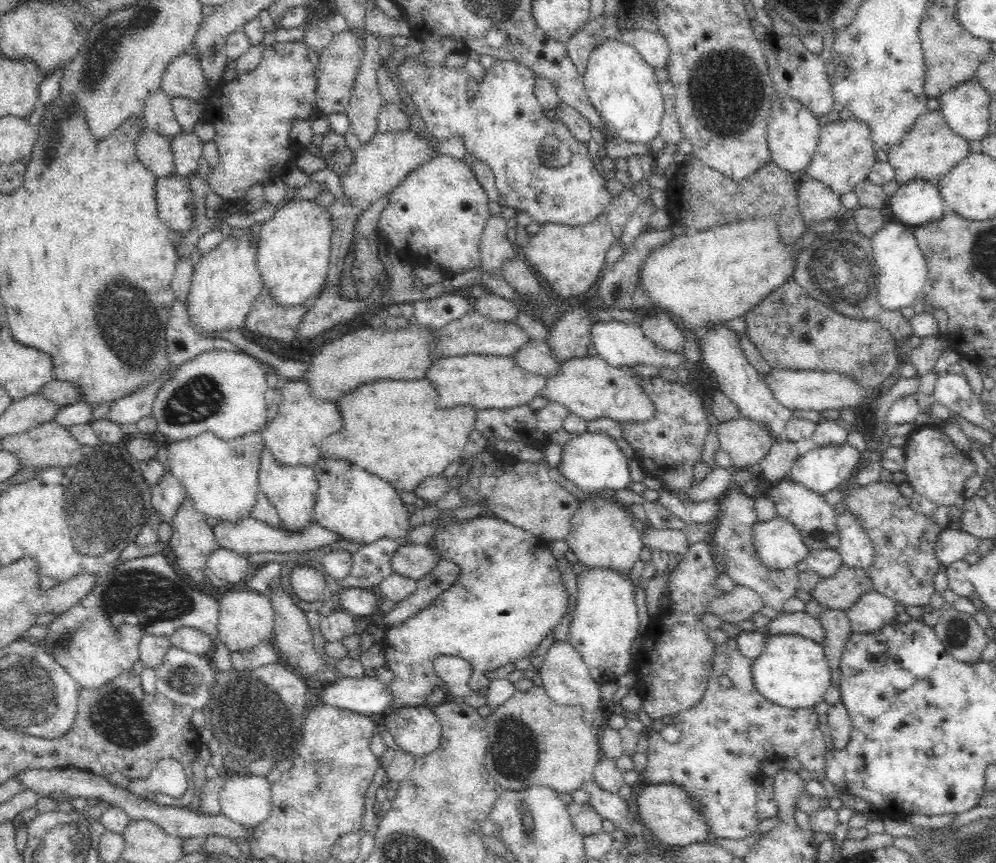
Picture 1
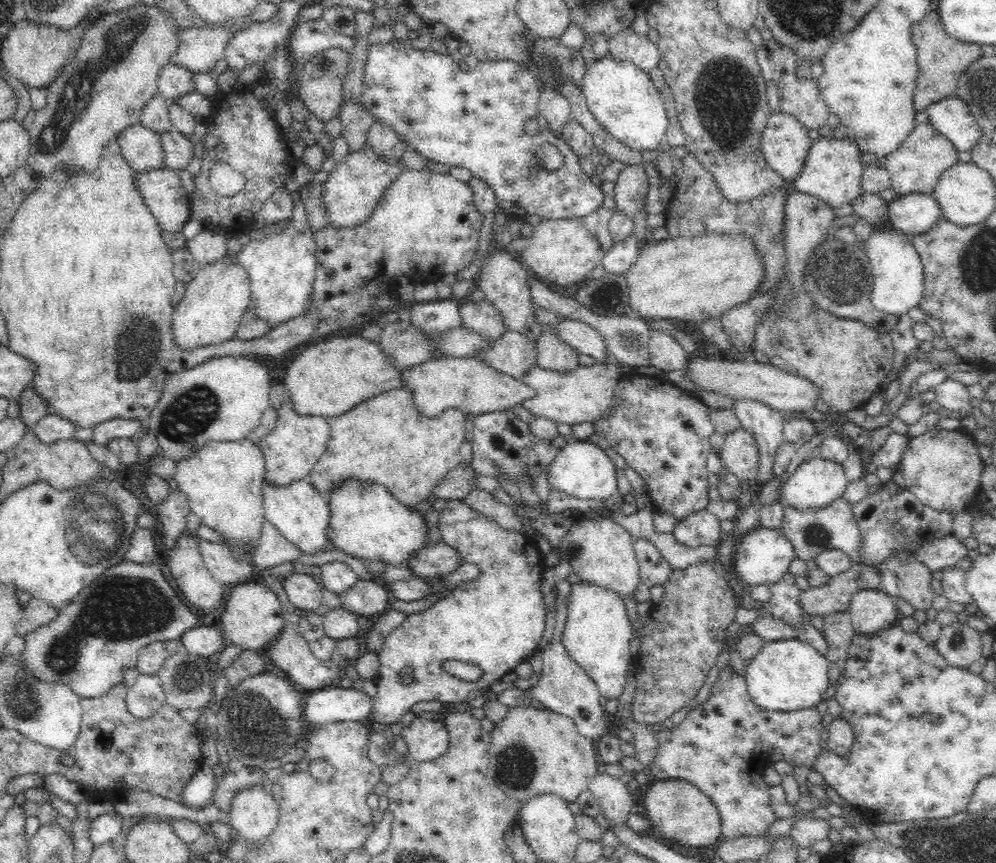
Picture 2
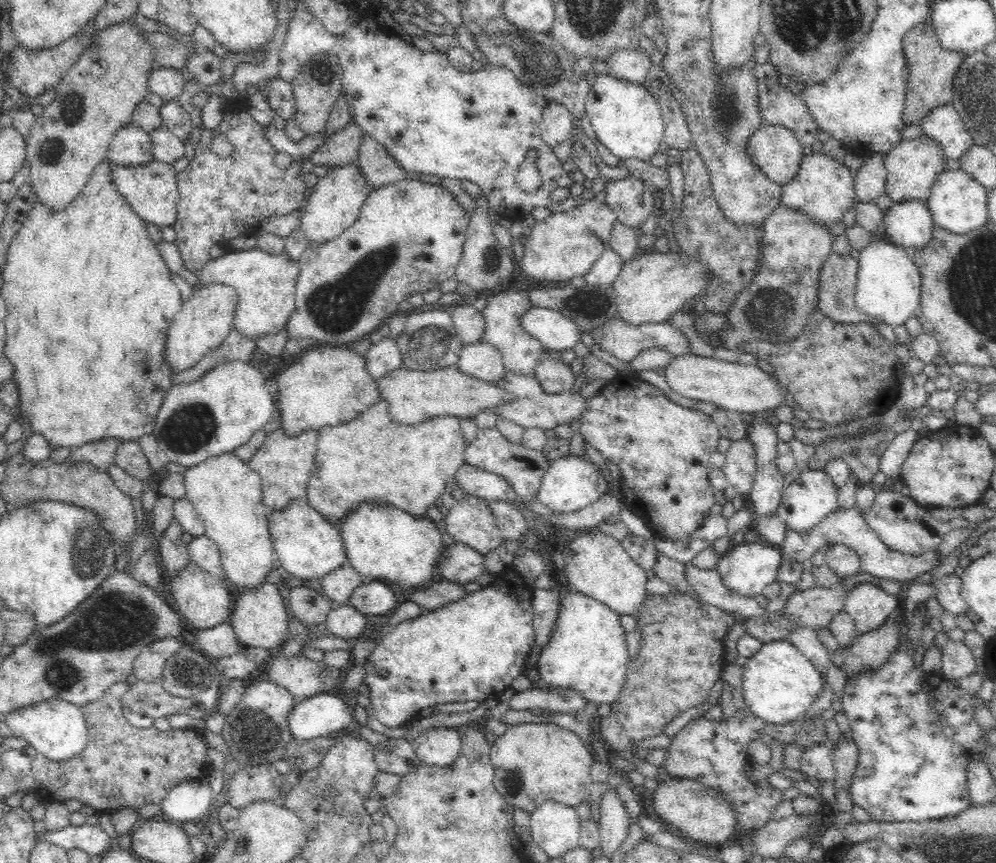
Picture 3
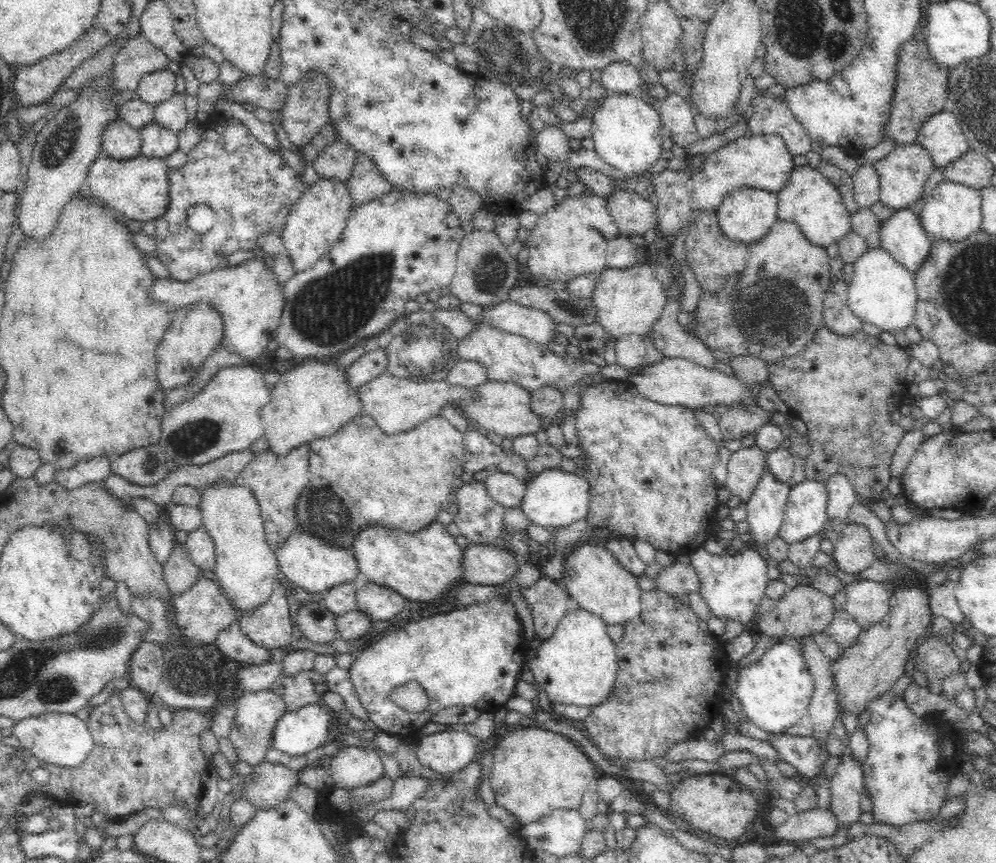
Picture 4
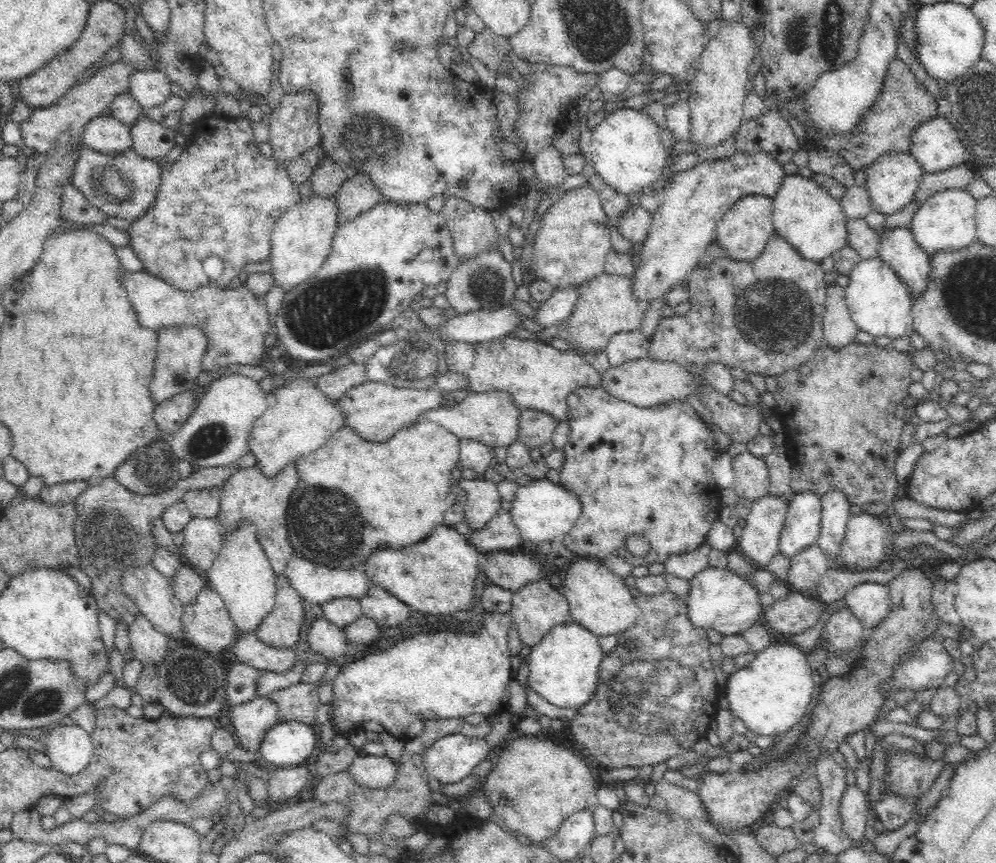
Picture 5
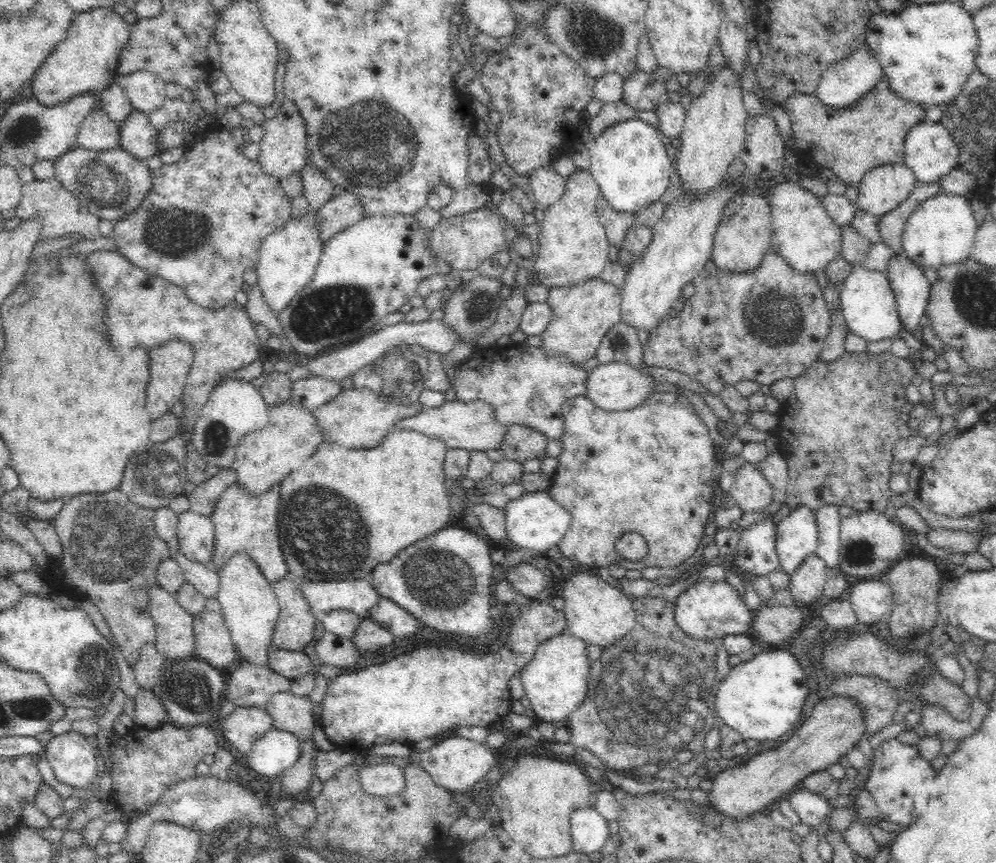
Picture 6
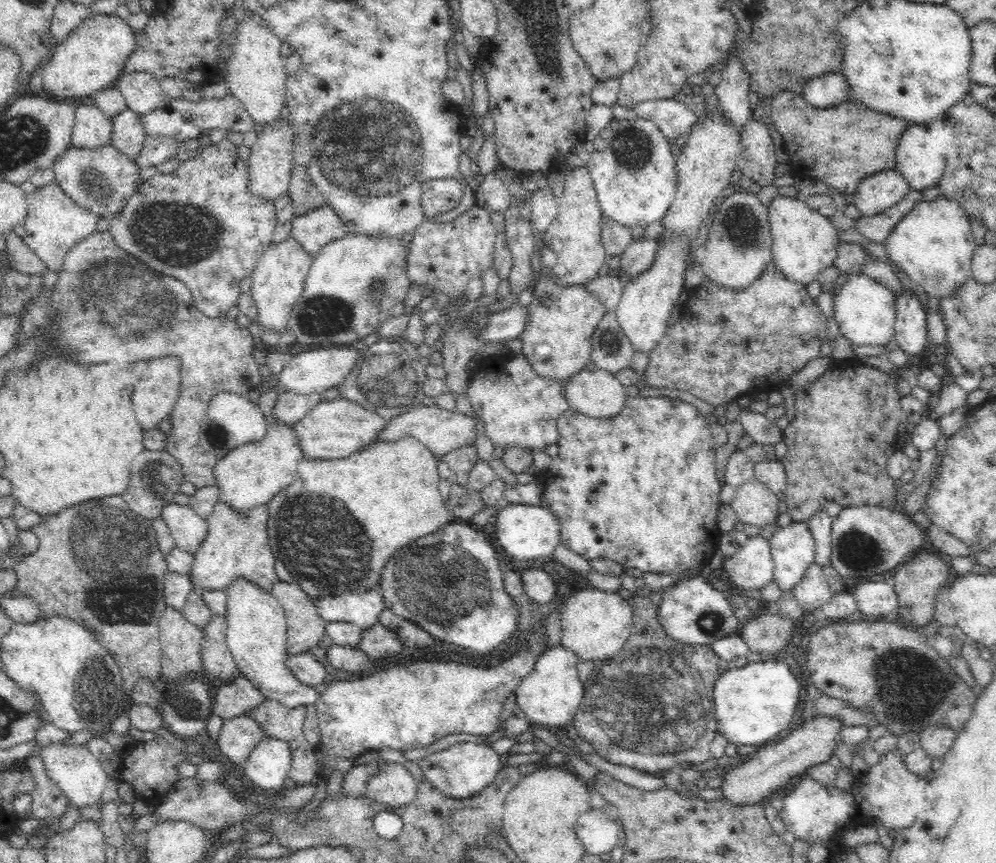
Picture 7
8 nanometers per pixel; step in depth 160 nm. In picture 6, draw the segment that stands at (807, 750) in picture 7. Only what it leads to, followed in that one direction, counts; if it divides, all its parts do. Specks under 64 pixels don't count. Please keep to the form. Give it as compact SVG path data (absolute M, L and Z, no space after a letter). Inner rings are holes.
M848 696L825 698L815 704L811 715L796 730L790 740L774 750L761 751L744 765L723 769L708 792L712 808L732 820L746 820L768 804L778 803L798 782L814 772L827 770L858 744L866 733L863 708Z

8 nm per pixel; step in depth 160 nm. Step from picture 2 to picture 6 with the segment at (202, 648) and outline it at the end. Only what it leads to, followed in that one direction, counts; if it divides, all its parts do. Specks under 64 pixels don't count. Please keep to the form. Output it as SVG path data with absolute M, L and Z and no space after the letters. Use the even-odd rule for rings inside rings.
M270 646L266 652L268 668L286 679L302 678L312 673L315 659L308 657L304 651L282 650Z

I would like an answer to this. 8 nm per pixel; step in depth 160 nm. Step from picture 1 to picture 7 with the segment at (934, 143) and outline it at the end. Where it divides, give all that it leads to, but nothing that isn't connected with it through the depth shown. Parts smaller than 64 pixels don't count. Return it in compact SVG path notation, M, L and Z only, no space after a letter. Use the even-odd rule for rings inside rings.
M881 170L858 183L853 204L862 216L872 216L898 204L908 191L906 179L897 170Z

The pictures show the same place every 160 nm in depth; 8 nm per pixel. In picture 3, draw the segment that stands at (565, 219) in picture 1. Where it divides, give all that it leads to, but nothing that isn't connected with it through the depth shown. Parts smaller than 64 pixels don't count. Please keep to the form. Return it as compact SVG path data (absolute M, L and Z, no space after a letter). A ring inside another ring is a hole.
M351 1L353 23L342 34L332 34L324 23L308 9L296 7L290 16L289 26L283 45L280 47L280 67L278 76L286 82L294 80L296 72L308 62L309 58L320 52L329 52L339 58L343 71L341 90L345 94L351 121L355 122L365 136L371 136L388 150L388 154L405 170L408 177L417 178L416 174L433 174L439 178L470 180L480 187L488 201L495 218L505 217L518 222L533 208L543 206L552 213L564 212L580 206L586 199L568 197L554 202L550 192L559 186L567 187L570 177L563 165L554 155L552 147L542 140L540 122L542 108L546 98L533 91L532 86L524 84L510 69L496 64L482 66L477 72L459 72L448 62L445 53L422 52L400 31L393 32L383 23L378 22L376 2L370 2L367 9L358 9ZM530 151L537 153L536 168L542 184L534 192L526 192L516 185L518 166L524 162Z

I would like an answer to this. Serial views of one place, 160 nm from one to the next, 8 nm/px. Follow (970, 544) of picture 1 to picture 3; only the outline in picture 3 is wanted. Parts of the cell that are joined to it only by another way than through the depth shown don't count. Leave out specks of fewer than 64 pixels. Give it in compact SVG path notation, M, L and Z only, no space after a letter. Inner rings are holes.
M855 505L848 509L835 509L829 515L824 516L820 520L820 524L816 524L810 530L796 532L787 528L784 537L781 552L788 559L792 558L796 562L804 562L808 558L811 559L813 554L824 546L844 544L858 555L861 570L872 574L872 576L888 580L911 582L919 574L929 572L941 563L940 559L938 559L938 549L912 556L894 552L887 548L886 544L883 544L878 534L876 534L876 531L868 526L864 515L858 511Z

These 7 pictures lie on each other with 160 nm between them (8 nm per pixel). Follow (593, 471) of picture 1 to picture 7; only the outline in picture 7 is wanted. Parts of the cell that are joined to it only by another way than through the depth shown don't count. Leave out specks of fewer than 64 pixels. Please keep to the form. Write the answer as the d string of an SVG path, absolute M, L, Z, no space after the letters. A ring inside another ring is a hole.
M508 504L508 506L498 510L495 527L498 546L506 552L508 562L514 562L516 566L522 566L522 562L535 562L538 558L544 559L544 561L551 560L556 547L561 544L559 520L540 504Z

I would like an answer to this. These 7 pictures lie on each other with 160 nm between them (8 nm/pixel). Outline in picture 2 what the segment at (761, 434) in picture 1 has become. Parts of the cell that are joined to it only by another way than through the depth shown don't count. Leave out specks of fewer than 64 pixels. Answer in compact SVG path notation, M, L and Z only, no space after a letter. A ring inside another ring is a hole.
M742 427L725 435L720 446L721 462L742 486L754 483L759 465L759 450L753 436Z

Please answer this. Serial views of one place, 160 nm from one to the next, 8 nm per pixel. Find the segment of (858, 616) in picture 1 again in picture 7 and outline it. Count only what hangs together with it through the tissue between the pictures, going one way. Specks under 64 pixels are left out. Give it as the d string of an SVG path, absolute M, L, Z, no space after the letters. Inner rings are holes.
M862 582L852 590L860 612L868 617L884 616L889 612L896 612L898 595L894 585L886 582Z

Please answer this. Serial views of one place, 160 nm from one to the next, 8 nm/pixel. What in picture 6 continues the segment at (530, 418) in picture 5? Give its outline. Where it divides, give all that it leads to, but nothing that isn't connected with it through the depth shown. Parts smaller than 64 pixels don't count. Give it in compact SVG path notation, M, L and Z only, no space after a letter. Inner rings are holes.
M512 424L507 428L499 448L503 450L504 458L524 462L537 458L549 441L546 436L529 426Z

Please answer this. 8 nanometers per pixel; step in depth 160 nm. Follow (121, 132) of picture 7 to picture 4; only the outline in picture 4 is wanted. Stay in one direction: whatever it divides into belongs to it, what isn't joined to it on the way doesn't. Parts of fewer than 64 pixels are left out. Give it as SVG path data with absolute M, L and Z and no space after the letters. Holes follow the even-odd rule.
M158 123L146 124L139 131L142 137L141 154L148 158L164 159L179 148L177 133Z

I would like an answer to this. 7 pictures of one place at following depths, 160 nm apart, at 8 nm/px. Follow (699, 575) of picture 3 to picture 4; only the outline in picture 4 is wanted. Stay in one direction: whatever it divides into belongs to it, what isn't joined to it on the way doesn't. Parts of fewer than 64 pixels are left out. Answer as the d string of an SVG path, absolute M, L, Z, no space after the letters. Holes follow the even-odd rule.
M674 561L654 579L655 588L672 597L699 591L699 578L693 565Z

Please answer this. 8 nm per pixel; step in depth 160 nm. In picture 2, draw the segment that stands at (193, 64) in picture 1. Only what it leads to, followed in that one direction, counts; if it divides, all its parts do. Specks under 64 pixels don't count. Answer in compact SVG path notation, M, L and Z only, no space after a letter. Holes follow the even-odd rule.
M166 64L158 75L157 89L165 99L184 96L195 89L192 72L180 65Z

